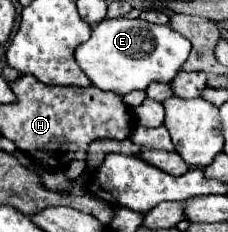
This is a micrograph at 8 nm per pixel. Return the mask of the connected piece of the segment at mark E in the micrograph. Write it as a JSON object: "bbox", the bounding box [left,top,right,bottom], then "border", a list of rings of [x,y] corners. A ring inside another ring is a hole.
{"bbox":[75,19,191,95],"border":[[[103,19],[93,27],[91,39],[77,47],[75,59],[91,83],[103,91],[127,95],[135,89],[147,89],[149,83],[171,83],[189,57],[191,43],[169,25],[151,25],[143,19]]]}

